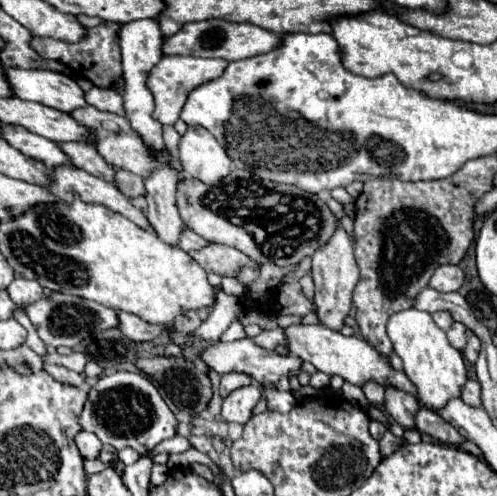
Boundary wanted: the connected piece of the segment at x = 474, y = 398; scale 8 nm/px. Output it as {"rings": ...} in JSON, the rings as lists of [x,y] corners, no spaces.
{"rings":[[[467,380],[461,388],[461,400],[469,406],[481,406],[481,384],[477,380]]]}

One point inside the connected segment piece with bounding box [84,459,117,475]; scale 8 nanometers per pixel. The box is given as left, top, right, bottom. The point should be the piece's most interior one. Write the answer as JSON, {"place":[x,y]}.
{"place":[91,466]}

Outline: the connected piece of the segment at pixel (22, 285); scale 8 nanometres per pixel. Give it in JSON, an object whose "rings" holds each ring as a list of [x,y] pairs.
{"rings":[[[19,276],[9,284],[7,292],[9,292],[9,298],[17,306],[21,306],[21,308],[25,304],[33,304],[33,302],[37,302],[37,300],[41,300],[45,296],[43,288],[39,286],[39,282],[35,282],[35,280],[23,280]]]}

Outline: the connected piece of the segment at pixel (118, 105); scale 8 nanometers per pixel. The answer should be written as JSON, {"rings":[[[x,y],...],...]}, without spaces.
{"rings":[[[93,86],[89,92],[85,92],[85,102],[99,108],[99,110],[107,110],[107,112],[113,112],[113,114],[119,114],[119,116],[125,114],[123,112],[123,100],[117,94],[117,90],[113,90],[113,88]]]}

